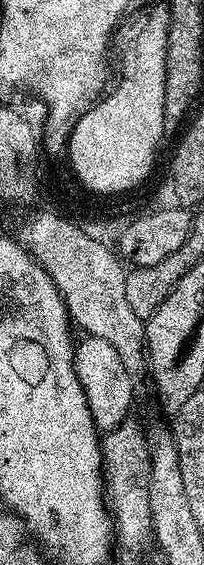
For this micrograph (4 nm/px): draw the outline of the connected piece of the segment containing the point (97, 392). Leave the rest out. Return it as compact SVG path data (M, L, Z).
M85 335L76 342L73 366L75 375L83 387L83 395L87 395L87 407L91 407L91 417L98 430L118 429L130 416L129 408L133 405L135 385L127 367L123 367L123 359L119 359L119 351L115 351L115 347L107 343L107 339Z

